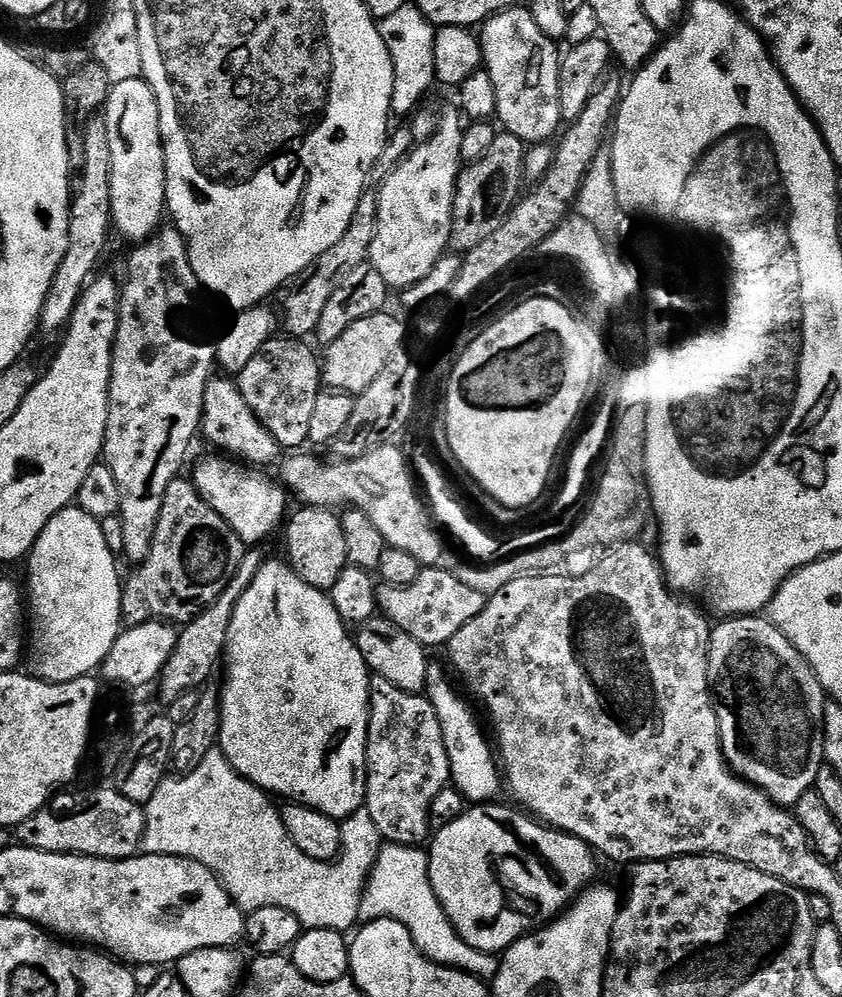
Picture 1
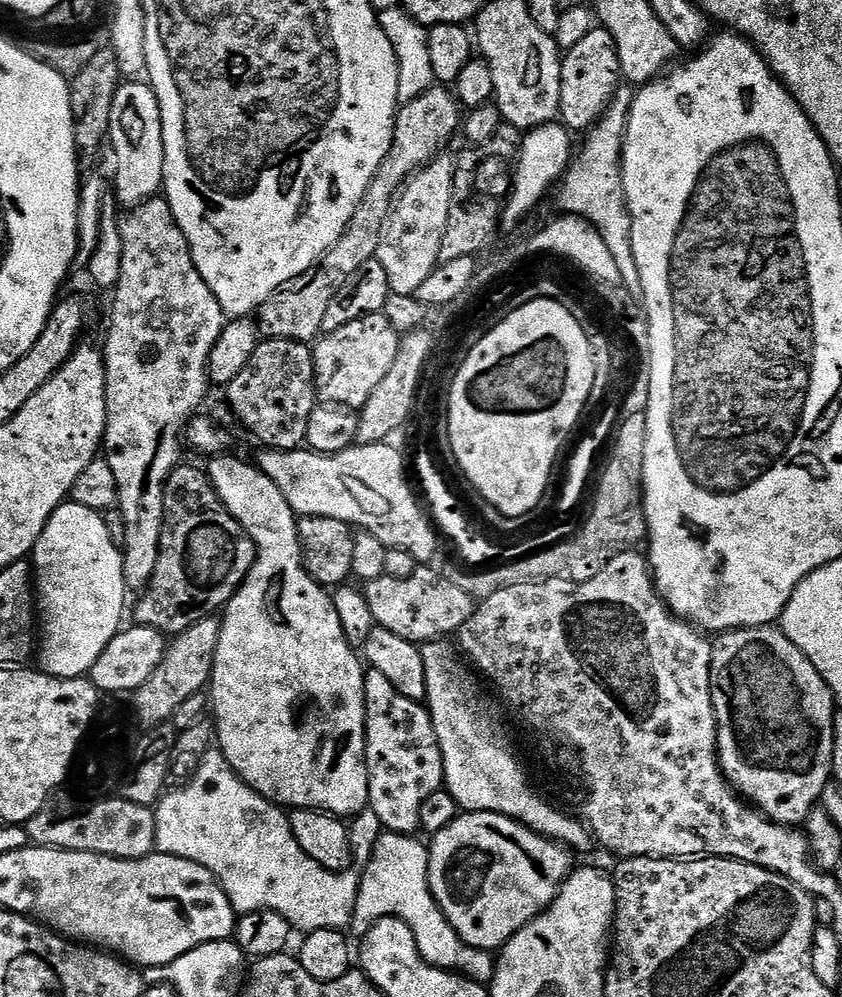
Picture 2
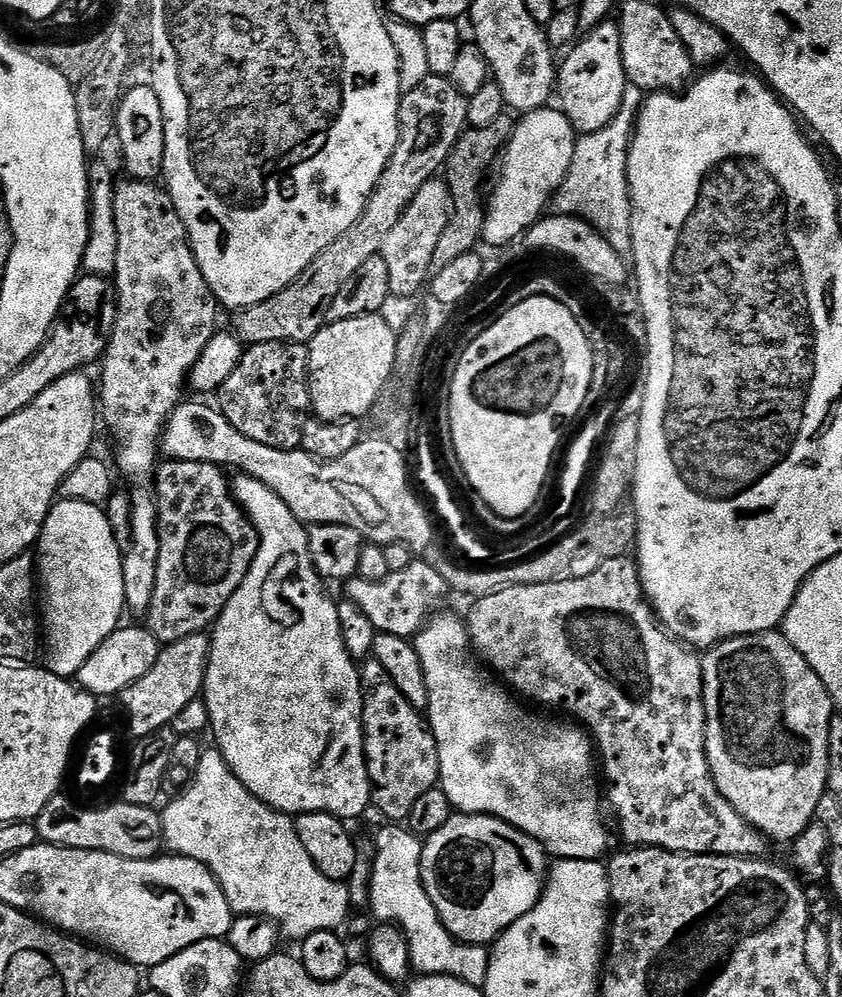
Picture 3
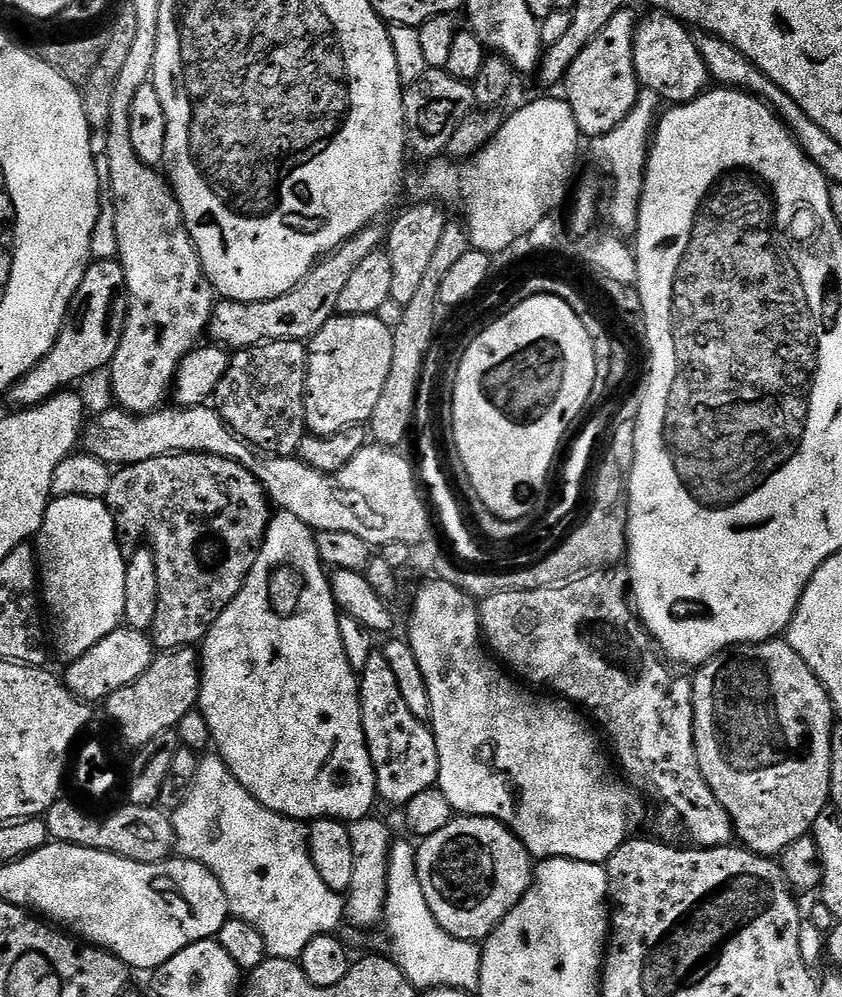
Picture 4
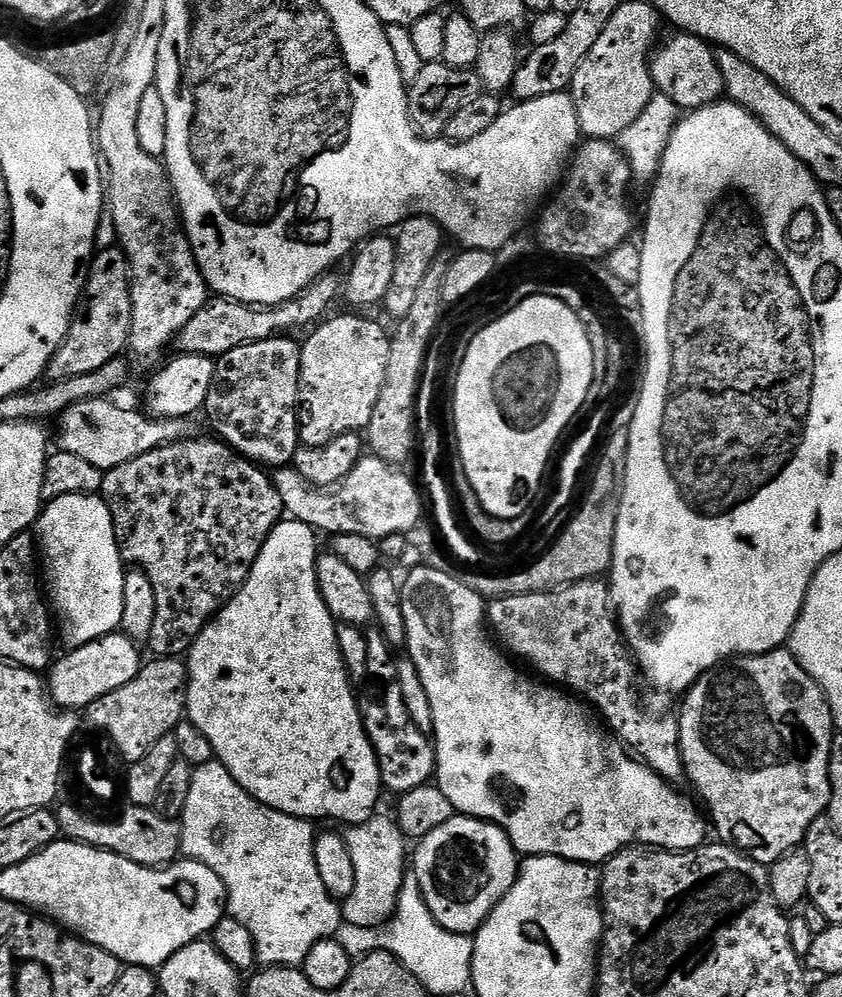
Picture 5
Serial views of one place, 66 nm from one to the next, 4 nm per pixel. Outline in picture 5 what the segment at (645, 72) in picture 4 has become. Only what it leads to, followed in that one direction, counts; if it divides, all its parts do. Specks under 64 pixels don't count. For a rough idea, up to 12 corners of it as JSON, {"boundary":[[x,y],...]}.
{"boundary":[[672,35],[650,57],[655,91],[681,110],[726,91],[713,45]]}

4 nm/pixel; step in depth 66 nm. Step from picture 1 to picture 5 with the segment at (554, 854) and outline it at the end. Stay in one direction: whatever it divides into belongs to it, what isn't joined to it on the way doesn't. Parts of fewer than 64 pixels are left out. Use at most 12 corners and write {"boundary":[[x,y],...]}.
{"boundary":[[456,814],[410,864],[430,914],[472,936],[521,861],[487,820]]}

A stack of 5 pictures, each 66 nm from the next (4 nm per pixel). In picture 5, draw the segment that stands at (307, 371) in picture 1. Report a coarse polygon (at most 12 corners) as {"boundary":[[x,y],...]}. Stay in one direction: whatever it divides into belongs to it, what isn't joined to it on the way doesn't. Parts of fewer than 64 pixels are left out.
{"boundary":[[281,334],[216,360],[213,433],[253,464],[301,447],[301,345]]}

